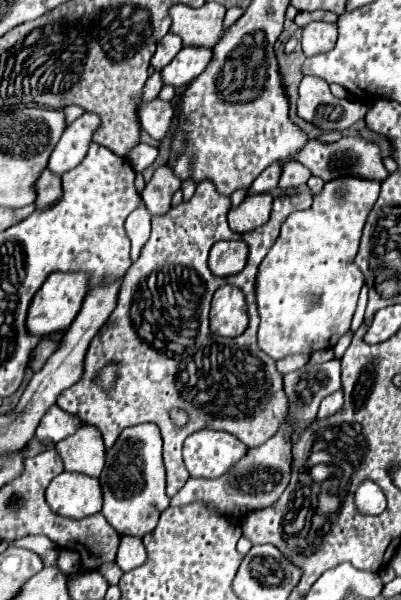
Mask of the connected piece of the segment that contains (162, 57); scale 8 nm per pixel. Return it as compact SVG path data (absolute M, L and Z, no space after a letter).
M166 34L160 42L158 42L158 50L152 58L152 68L154 70L162 70L166 64L170 64L174 60L174 56L182 50L182 40L176 34Z

